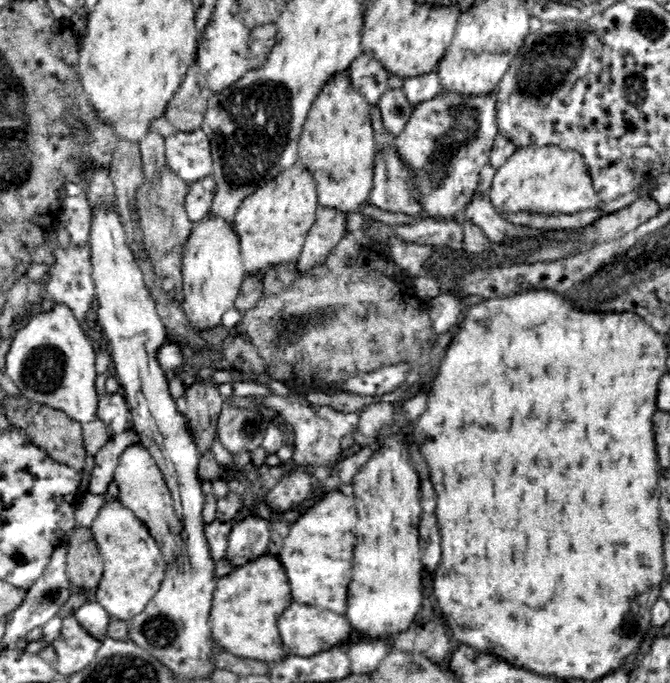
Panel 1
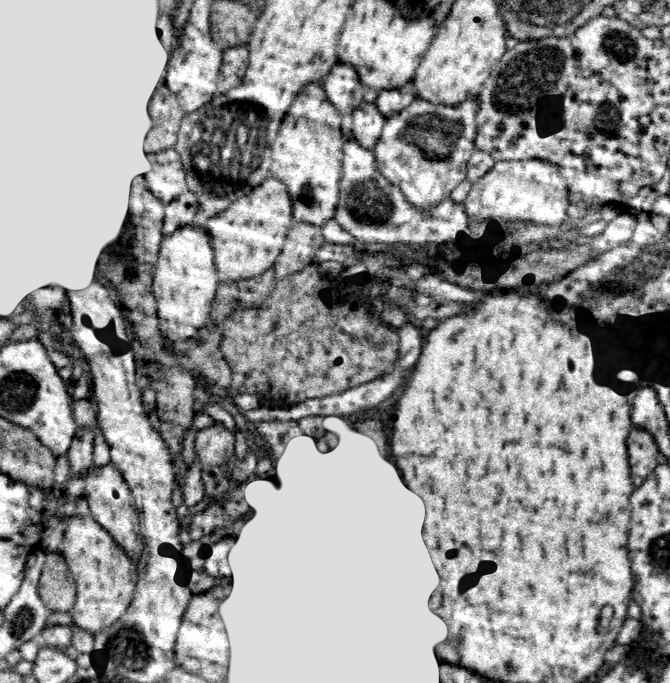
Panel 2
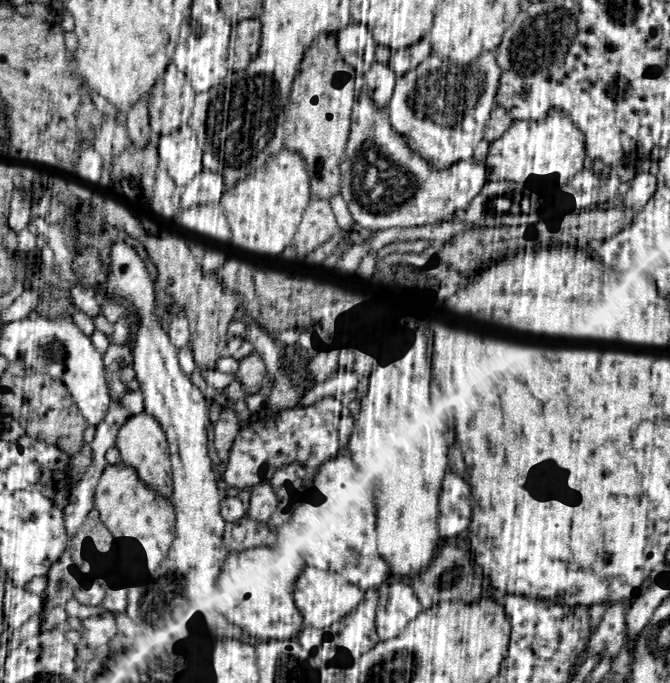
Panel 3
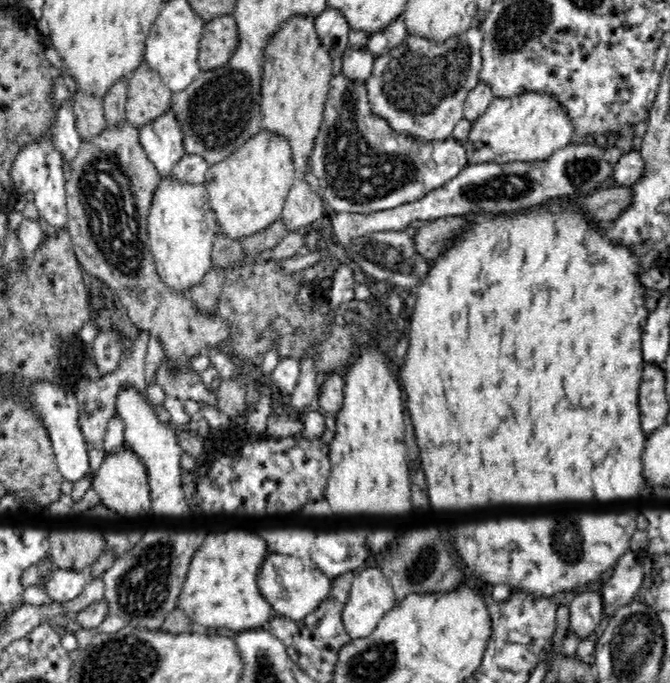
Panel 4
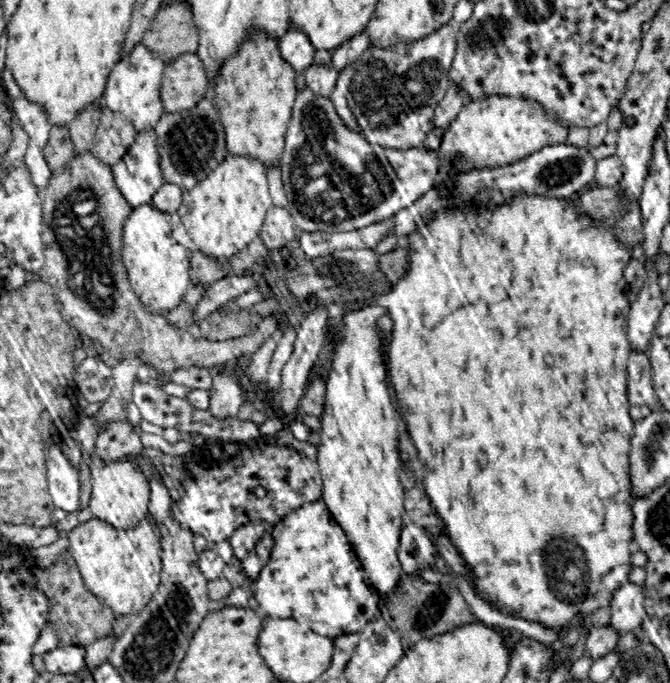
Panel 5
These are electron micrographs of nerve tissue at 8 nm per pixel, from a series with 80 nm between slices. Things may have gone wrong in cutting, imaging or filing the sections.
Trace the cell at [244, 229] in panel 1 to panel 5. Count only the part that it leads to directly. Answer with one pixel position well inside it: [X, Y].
[222, 213]

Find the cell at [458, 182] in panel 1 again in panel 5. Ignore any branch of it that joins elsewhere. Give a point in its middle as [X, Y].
[389, 96]

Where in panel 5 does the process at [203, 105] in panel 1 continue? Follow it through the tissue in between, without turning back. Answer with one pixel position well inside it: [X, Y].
[114, 134]

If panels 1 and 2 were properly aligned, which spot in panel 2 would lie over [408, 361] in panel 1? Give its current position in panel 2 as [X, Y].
[380, 384]

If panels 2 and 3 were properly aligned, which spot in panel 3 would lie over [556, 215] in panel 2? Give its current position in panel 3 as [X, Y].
[571, 184]

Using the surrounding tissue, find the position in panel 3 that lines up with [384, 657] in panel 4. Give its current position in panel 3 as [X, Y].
[410, 659]

